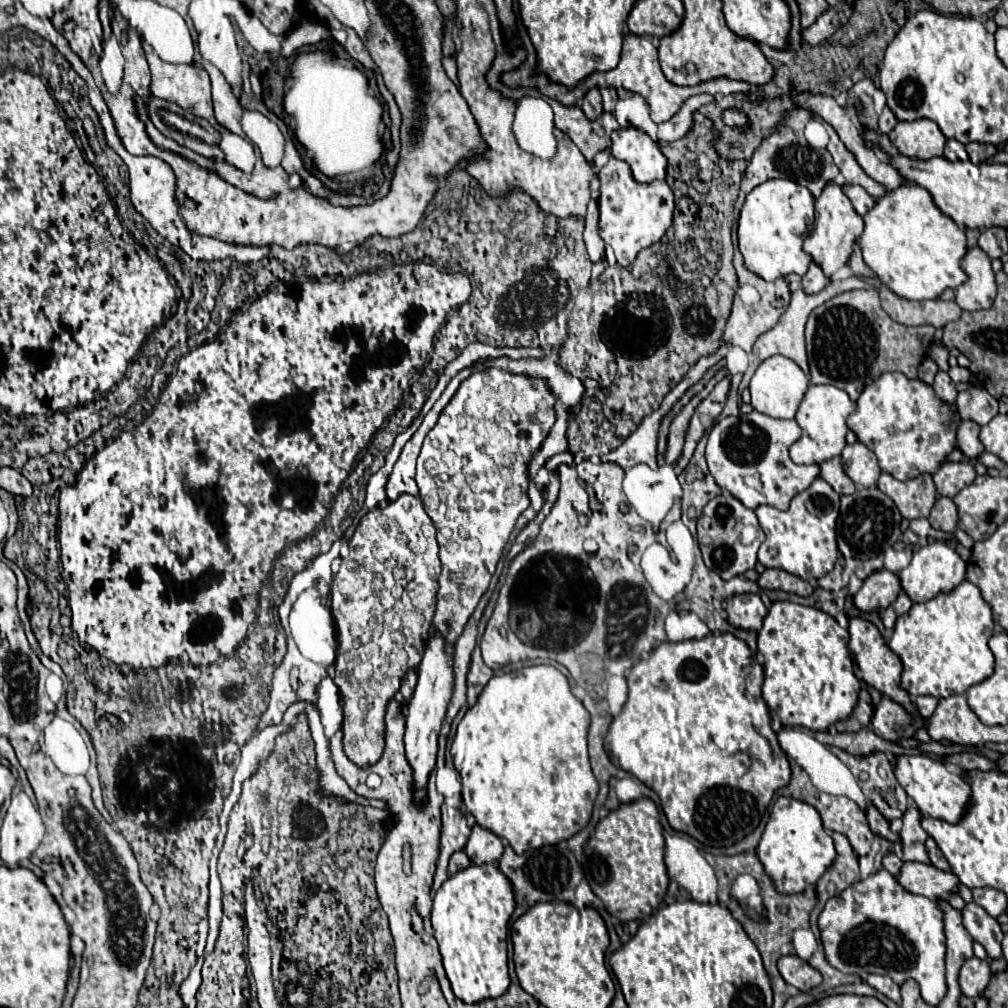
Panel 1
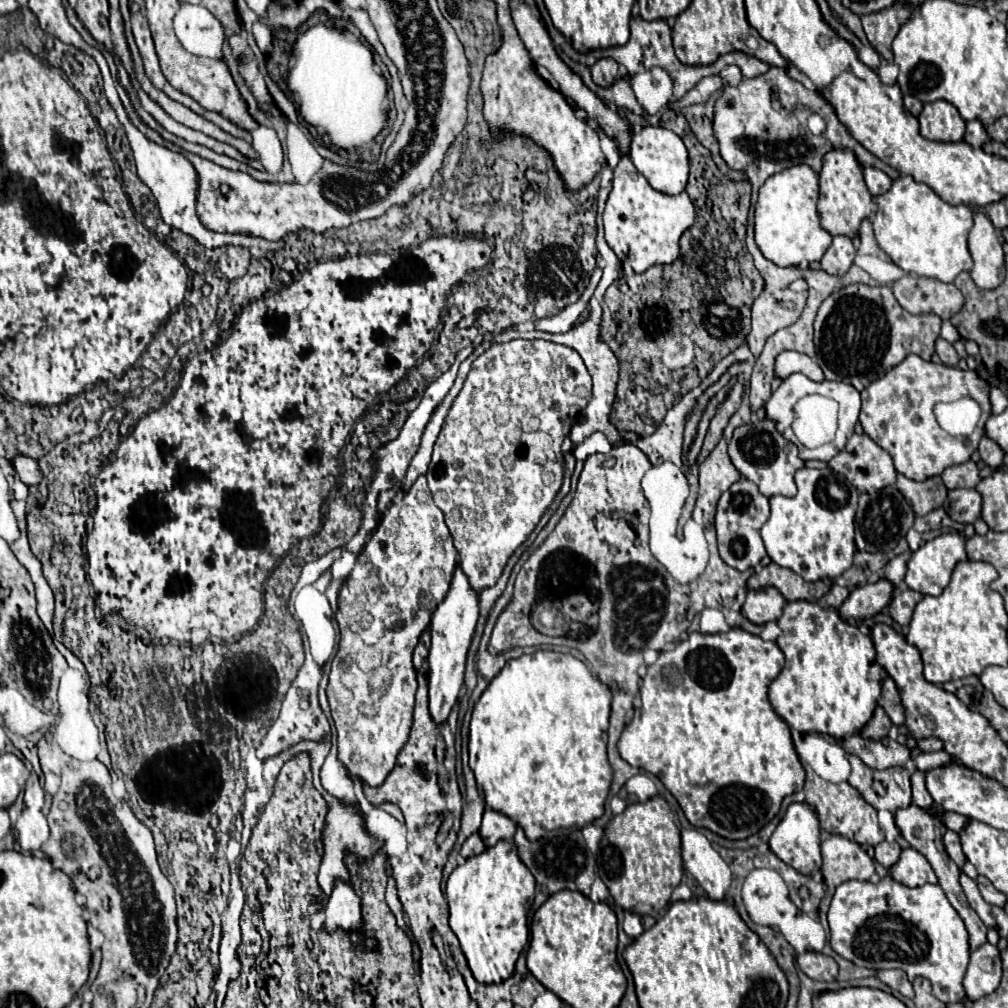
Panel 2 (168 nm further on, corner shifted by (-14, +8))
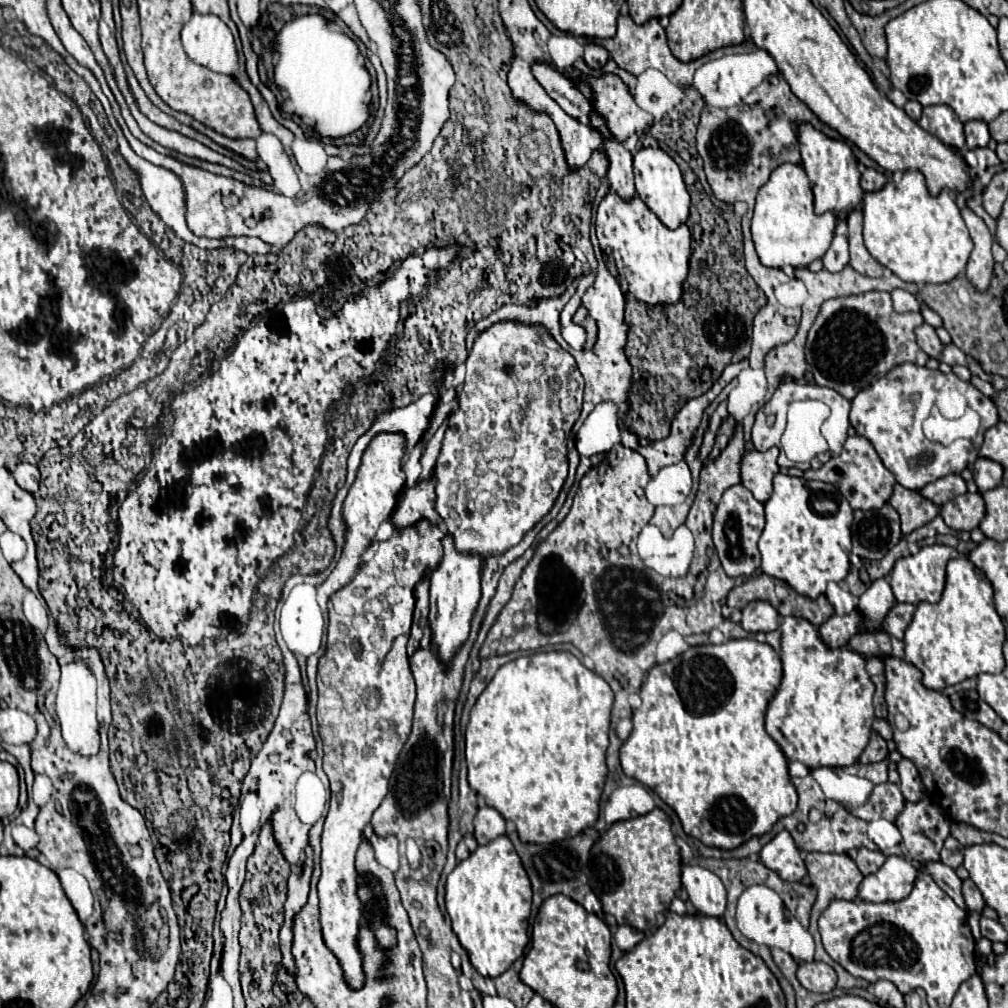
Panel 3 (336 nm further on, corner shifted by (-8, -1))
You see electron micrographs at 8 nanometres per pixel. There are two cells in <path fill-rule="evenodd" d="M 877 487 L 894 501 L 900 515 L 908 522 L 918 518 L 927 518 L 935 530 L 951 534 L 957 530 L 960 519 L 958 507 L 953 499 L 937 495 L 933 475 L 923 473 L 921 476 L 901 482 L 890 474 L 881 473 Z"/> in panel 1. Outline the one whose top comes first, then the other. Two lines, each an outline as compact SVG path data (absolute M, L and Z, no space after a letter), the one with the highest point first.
M881 473L877 487L894 501L900 515L908 522L918 518L928 519L938 497L933 475L926 473L904 482Z
M938 496L927 520L935 530L952 534L957 530L959 519L958 507L953 499Z

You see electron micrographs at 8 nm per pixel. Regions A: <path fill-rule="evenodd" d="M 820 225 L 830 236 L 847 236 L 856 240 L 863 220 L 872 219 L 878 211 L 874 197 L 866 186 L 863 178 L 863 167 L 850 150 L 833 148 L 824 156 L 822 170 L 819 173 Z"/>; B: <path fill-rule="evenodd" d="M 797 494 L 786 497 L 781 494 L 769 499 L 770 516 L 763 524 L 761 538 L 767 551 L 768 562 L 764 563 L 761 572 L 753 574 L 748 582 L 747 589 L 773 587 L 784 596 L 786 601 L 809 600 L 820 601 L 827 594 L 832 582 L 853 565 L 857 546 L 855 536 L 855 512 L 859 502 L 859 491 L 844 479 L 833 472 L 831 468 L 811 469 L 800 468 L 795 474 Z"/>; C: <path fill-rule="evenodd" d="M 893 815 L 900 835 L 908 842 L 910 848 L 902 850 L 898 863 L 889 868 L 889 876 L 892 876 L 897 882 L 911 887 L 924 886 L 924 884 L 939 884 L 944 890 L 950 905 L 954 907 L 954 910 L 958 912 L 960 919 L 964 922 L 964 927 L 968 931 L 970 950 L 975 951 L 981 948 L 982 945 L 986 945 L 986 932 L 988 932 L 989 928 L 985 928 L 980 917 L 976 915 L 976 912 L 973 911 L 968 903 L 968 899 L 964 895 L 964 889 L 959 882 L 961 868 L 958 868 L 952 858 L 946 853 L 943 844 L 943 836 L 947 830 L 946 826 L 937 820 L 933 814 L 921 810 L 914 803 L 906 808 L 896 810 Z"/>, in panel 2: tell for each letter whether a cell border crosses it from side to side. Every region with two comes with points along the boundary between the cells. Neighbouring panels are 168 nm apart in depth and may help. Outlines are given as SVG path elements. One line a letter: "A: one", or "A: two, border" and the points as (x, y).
A: one
B: two, border (768, 560), (770, 559), (779, 565), (792, 569), (807, 581), (821, 579), (831, 582)
C: two, border (910, 847), (917, 849), (925, 857), (931, 865), (938, 883)

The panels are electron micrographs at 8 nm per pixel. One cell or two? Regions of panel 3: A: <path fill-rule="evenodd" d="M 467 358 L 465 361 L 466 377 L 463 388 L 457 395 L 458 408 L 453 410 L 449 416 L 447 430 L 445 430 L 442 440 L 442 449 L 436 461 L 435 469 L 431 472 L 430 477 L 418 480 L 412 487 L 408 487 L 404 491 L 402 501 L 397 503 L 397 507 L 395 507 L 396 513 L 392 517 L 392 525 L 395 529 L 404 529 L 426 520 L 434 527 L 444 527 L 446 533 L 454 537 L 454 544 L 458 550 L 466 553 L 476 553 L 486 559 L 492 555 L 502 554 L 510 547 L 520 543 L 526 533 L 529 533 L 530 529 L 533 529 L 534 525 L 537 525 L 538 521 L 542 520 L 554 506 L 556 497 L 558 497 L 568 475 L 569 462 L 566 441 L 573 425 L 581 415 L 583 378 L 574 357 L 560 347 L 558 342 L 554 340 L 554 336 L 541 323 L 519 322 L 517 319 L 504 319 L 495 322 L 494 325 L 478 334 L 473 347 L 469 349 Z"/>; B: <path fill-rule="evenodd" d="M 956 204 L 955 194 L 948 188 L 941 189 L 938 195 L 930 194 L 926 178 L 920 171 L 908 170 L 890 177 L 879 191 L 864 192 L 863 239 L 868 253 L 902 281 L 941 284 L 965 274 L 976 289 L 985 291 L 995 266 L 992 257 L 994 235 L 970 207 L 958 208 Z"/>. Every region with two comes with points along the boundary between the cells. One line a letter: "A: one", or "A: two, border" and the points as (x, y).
A: two, border (434, 471), (436, 479), (434, 507), (444, 526)
B: two, border (961, 208), (959, 212), (972, 242), (964, 273)

